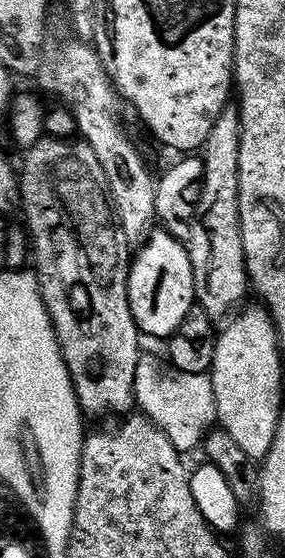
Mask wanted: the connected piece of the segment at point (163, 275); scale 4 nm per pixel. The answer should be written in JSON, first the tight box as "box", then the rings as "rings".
{"box":[128,227,195,339],"rings":[[[163,227],[153,228],[135,250],[128,266],[128,302],[136,328],[145,338],[167,339],[178,331],[182,319],[186,319],[188,312],[194,308],[195,300],[194,275],[187,244]]]}

